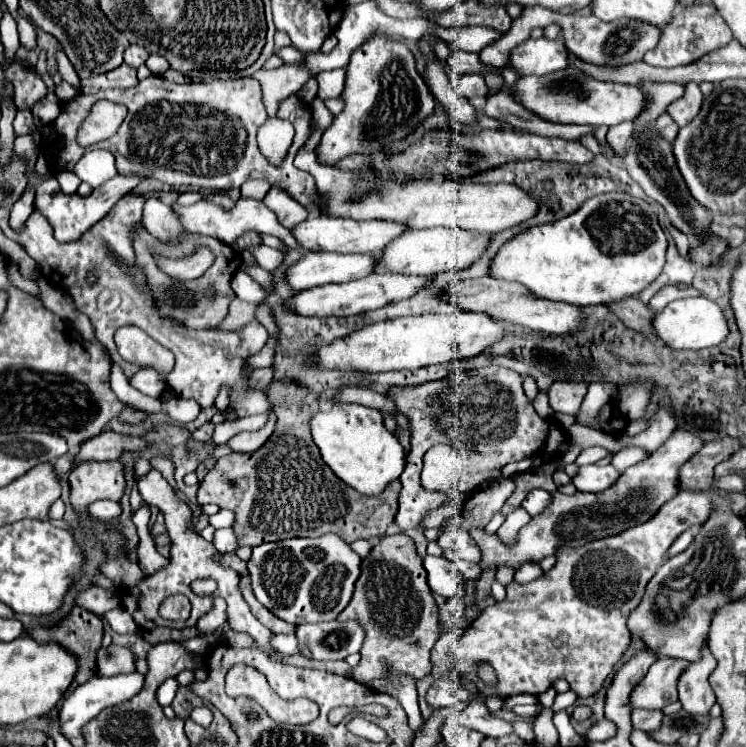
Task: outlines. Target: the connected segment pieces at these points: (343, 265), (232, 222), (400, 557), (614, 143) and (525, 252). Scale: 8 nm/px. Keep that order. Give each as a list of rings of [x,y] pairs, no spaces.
[[[305,253],[303,259],[285,269],[285,279],[293,291],[303,291],[327,283],[347,283],[367,277],[377,265],[375,255]]]
[[[241,197],[237,199],[235,207],[233,209],[221,209],[213,203],[205,203],[205,201],[199,201],[195,205],[179,205],[179,203],[171,203],[171,209],[173,213],[179,217],[183,229],[187,229],[189,233],[203,233],[203,235],[209,235],[209,237],[215,237],[223,243],[233,243],[237,241],[243,233],[247,231],[255,231],[255,233],[267,233],[267,235],[275,235],[279,237],[287,247],[291,249],[299,249],[295,245],[295,239],[291,237],[289,229],[285,229],[283,225],[279,225],[279,221],[275,221],[275,213],[271,213],[271,209],[267,209],[267,205],[263,205],[263,201],[257,201],[257,199],[247,199],[247,197]]]
[[[405,533],[387,535],[373,547],[371,555],[363,559],[363,573],[355,583],[353,599],[337,619],[357,619],[367,625],[367,641],[361,647],[361,661],[353,667],[355,681],[369,683],[393,673],[421,679],[431,671],[429,653],[443,631],[439,625],[439,607],[427,585],[423,559],[417,555],[411,537]]]
[[[625,121],[625,123],[619,123],[615,127],[609,127],[607,141],[615,149],[617,155],[623,155],[627,151],[627,137],[631,137],[631,133],[633,133],[633,123],[631,121]]]
[[[603,193],[587,199],[573,215],[555,223],[525,229],[503,243],[497,255],[491,259],[489,275],[503,281],[517,281],[535,293],[535,297],[549,301],[567,301],[579,307],[607,305],[627,295],[637,297],[661,273],[665,251],[667,237],[657,221],[657,213],[649,203],[627,193]]]

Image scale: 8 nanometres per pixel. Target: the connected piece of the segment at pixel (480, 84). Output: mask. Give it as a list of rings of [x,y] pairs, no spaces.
[[[461,75],[457,79],[457,89],[465,97],[485,97],[487,85],[481,75]]]

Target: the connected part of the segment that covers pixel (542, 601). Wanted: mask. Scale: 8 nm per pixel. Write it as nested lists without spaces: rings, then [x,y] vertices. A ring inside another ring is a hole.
[[[715,489],[681,491],[677,497],[673,497],[673,501],[667,501],[655,513],[655,517],[651,517],[651,521],[639,523],[619,535],[611,535],[607,539],[599,539],[577,549],[561,547],[555,553],[557,561],[551,571],[543,573],[541,577],[529,583],[517,583],[513,579],[507,585],[507,597],[501,603],[495,603],[481,611],[481,615],[457,639],[447,659],[455,663],[461,677],[473,683],[483,697],[505,699],[517,693],[541,695],[557,679],[565,679],[571,685],[571,691],[575,691],[579,697],[595,695],[629,645],[631,633],[627,629],[627,619],[639,607],[649,579],[663,565],[663,557],[671,547],[671,543],[687,527],[701,525],[709,517],[713,495]],[[479,661],[487,661],[493,665],[499,679],[497,687],[487,687],[479,681],[475,669]]]

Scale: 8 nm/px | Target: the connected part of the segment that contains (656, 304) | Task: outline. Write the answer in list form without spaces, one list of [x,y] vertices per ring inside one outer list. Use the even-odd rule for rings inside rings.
[[[667,285],[667,287],[661,287],[661,289],[653,295],[653,299],[649,301],[649,305],[651,305],[655,311],[659,311],[659,309],[663,309],[669,301],[683,299],[683,297],[695,297],[695,295],[699,295],[699,293],[697,293],[693,287],[687,287],[687,289],[677,289],[677,287]]]

